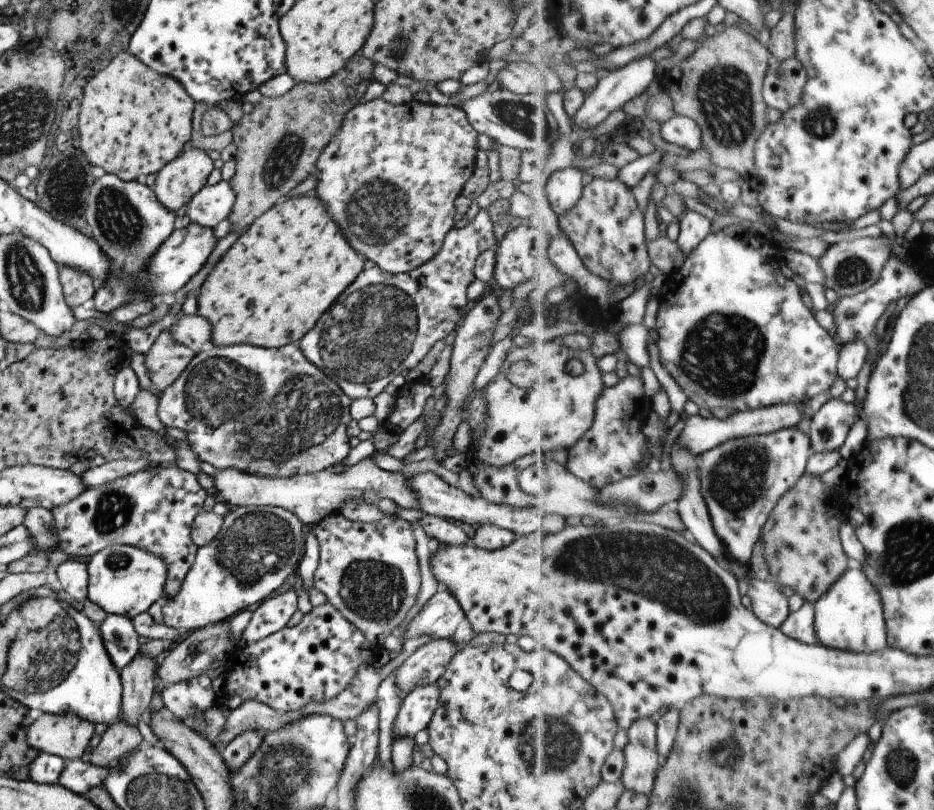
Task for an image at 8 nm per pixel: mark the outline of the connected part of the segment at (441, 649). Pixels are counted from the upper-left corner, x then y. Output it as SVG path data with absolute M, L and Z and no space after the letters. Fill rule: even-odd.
M434 637L419 647L395 669L399 693L404 695L416 686L435 683L456 652L455 642L449 638Z

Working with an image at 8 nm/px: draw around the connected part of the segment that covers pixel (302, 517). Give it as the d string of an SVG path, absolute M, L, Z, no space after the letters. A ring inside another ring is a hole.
M365 457L353 466L339 473L330 473L329 468L312 473L290 477L268 477L246 473L236 468L215 469L211 477L215 497L229 508L269 505L289 509L303 525L314 525L319 519L337 511L348 501L361 501L376 505L383 497L389 498L397 506L418 509L403 473L379 469L371 457Z

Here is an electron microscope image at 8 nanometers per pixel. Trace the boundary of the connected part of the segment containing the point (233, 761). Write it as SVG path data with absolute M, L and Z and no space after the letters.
M251 729L238 734L229 744L221 748L219 755L223 759L227 770L238 772L246 758L257 751L261 741L262 738L258 730Z

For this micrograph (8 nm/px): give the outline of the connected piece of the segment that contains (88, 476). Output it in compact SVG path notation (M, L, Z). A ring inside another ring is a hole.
M144 458L135 460L123 459L105 462L98 466L93 465L84 470L79 476L82 478L83 484L86 487L96 487L111 482L116 478L133 474L138 470L148 469L154 466L154 463Z

